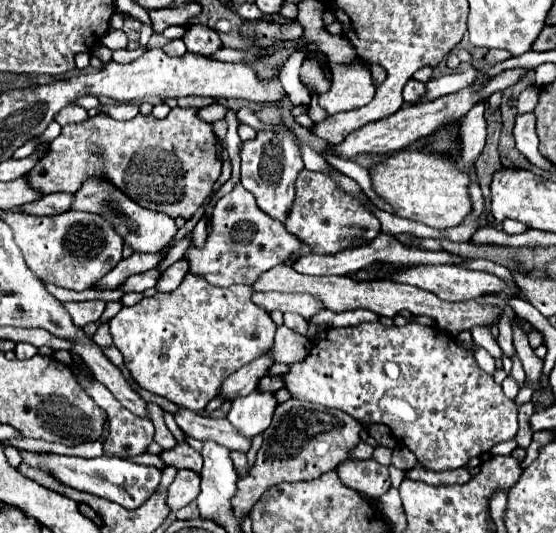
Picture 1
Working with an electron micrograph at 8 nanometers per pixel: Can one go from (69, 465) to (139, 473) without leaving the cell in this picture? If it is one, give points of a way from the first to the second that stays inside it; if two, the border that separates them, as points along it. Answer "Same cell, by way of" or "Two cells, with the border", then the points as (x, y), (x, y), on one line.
Same cell, by way of (104, 466)

